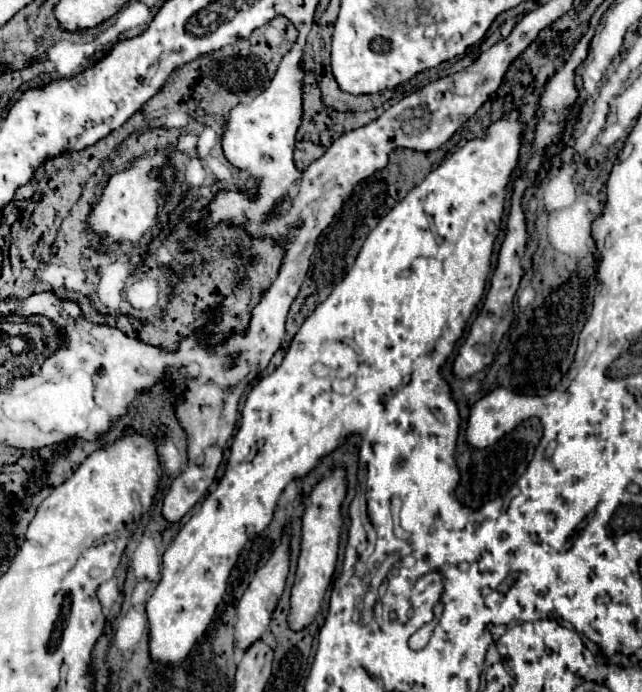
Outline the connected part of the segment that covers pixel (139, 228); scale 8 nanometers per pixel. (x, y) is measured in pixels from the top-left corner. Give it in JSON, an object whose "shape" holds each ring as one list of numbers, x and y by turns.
{"shape":[[149,154,145,158,137,158,131,168,115,174,109,180,101,200,95,204,91,214,93,230,103,236,101,248,109,248,113,244,123,244,123,242,135,242,155,224,155,214,161,204,161,186,159,180,149,176,153,168,163,168,161,176,165,180,173,180,173,172,163,154]]}

